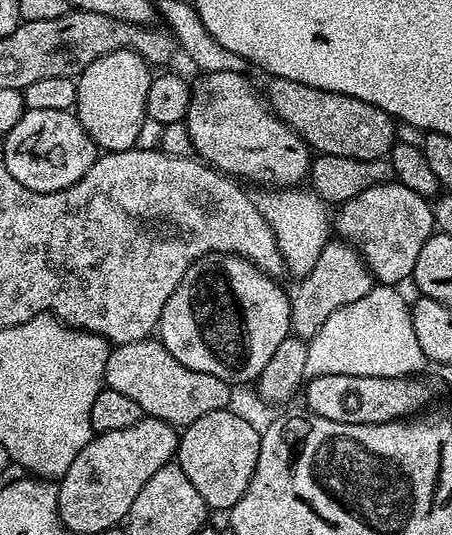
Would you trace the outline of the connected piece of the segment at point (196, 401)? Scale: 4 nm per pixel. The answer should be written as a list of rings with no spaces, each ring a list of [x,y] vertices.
[[[145,339],[115,346],[106,359],[104,384],[109,389],[119,391],[129,399],[134,399],[142,407],[145,417],[153,417],[177,427],[186,427],[210,411],[229,408],[233,403],[229,382],[218,379],[218,375],[206,375],[202,371],[190,371],[182,367],[164,344],[158,339]]]

